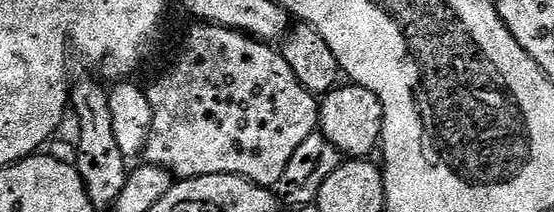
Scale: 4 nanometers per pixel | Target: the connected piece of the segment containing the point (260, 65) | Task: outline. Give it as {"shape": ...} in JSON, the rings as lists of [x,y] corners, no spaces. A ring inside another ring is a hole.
{"shape":[[[192,24],[179,57],[145,88],[153,110],[146,163],[169,170],[179,180],[225,174],[274,189],[285,174],[285,166],[289,166],[289,158],[318,129],[320,101],[297,82],[297,74],[293,74],[278,47],[219,24]]]}

